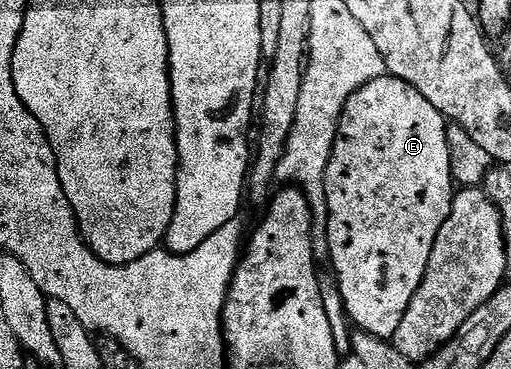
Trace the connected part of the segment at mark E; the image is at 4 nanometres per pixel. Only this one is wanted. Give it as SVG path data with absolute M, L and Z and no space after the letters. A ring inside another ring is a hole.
M386 74L367 82L367 86L363 86L359 90L355 90L355 94L351 94L341 115L337 134L337 141L331 150L331 162L327 162L327 174L325 175L327 206L329 207L331 268L341 287L345 313L348 314L350 321L362 332L378 336L380 340L392 341L395 330L399 330L399 322L403 322L403 314L407 314L407 306L411 306L411 298L415 298L415 290L419 290L419 286L423 282L427 262L431 262L431 250L435 246L435 238L439 234L443 222L447 222L447 214L451 214L455 181L451 166L451 154L449 153L447 121L439 110L435 110L435 106L431 106L431 102L427 102L427 98L423 98L423 94L419 94L419 90L415 90L399 78Z

